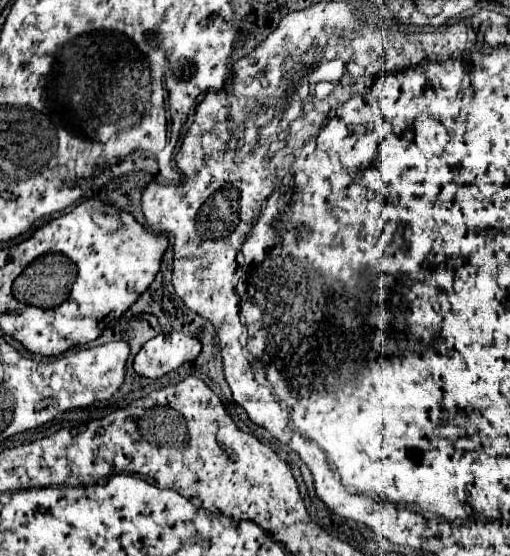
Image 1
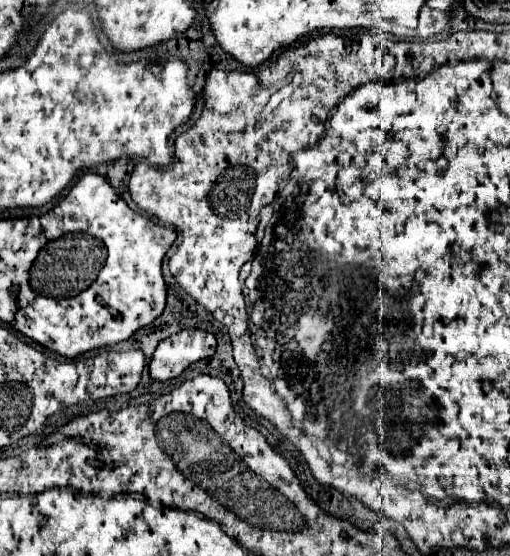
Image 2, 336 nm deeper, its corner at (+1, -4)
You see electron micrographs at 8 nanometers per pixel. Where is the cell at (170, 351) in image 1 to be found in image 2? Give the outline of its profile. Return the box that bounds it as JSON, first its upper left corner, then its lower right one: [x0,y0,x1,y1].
[150,330,216,380]

